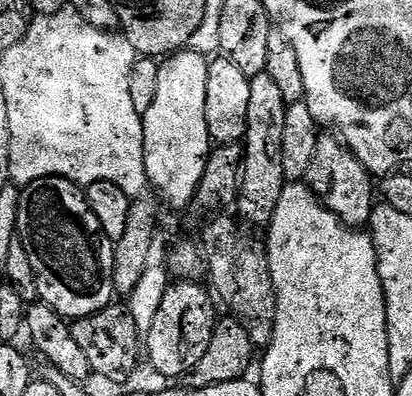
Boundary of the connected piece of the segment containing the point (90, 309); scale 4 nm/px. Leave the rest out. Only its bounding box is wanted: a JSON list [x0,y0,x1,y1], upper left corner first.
[16,178,114,320]

